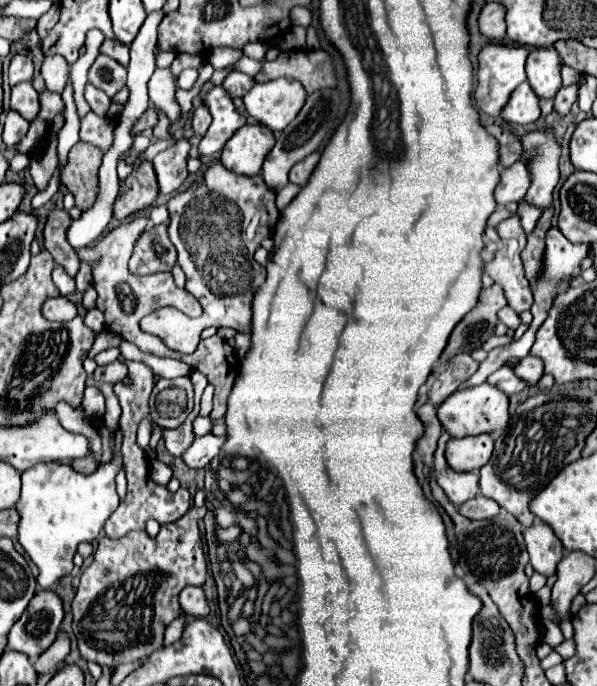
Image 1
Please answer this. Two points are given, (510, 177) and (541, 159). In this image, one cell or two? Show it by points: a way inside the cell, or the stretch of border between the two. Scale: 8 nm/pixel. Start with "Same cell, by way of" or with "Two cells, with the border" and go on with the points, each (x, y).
Two cells, with the border (521, 159), (526, 160), (527, 169), (531, 173), (531, 186), (528, 188), (527, 194), (525, 195), (525, 199)

